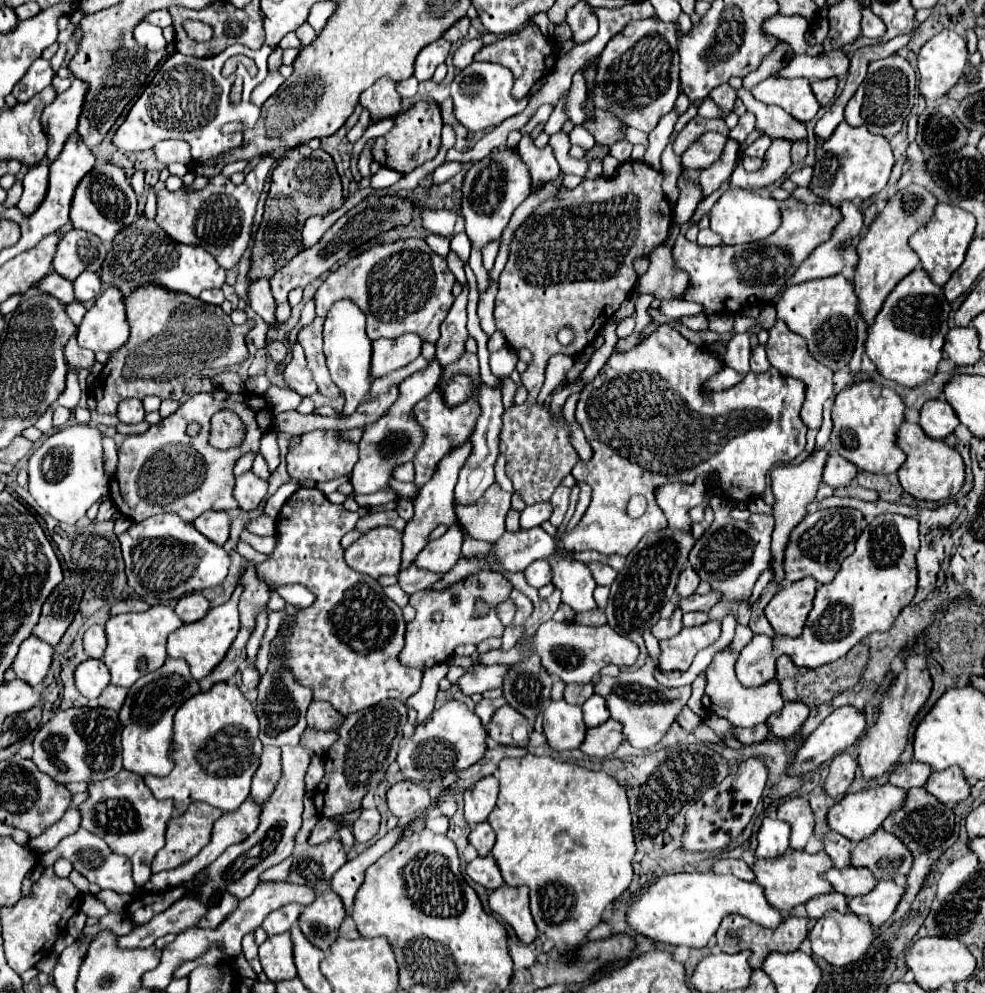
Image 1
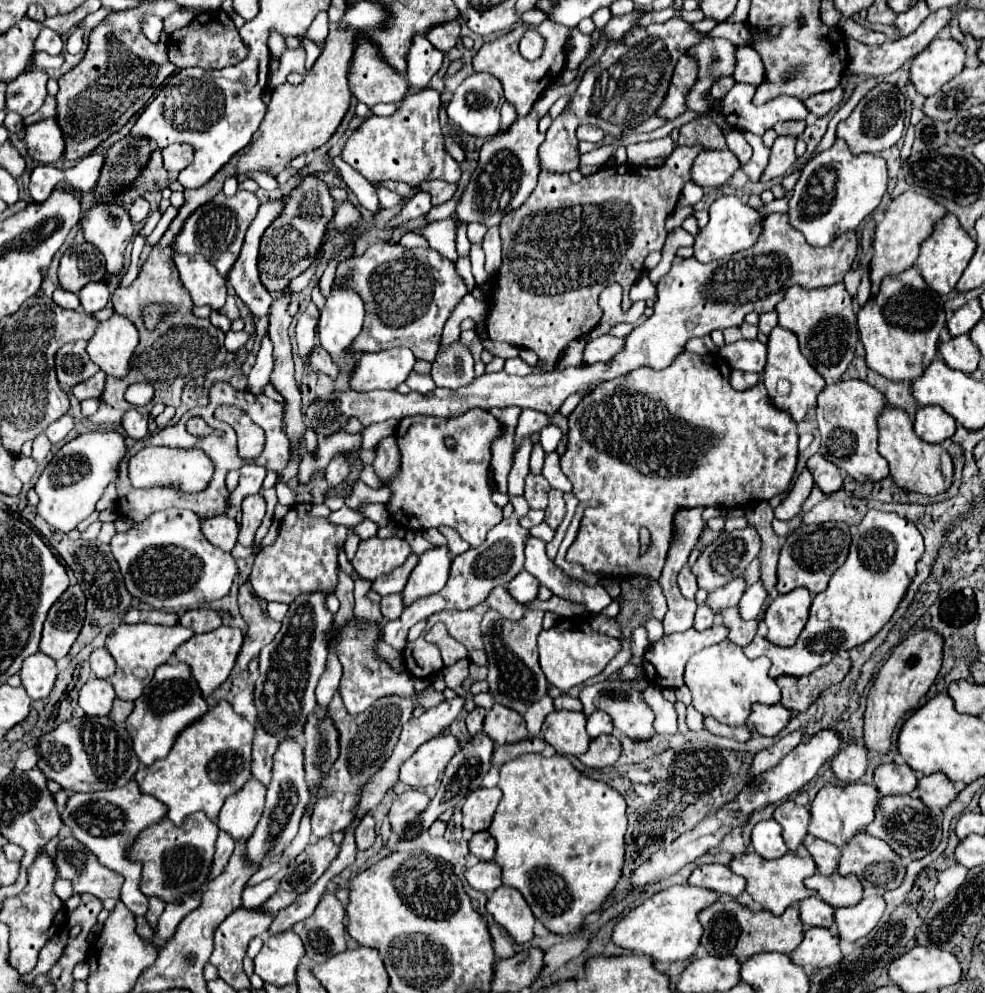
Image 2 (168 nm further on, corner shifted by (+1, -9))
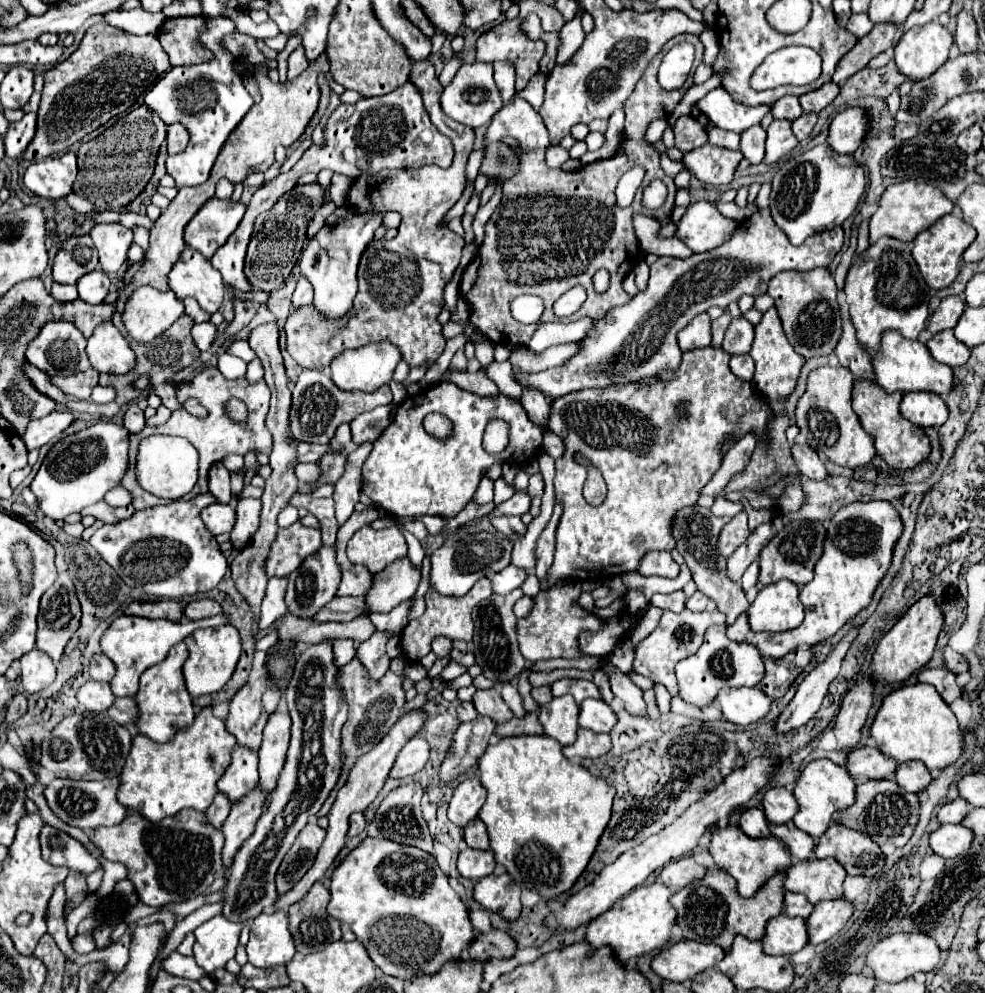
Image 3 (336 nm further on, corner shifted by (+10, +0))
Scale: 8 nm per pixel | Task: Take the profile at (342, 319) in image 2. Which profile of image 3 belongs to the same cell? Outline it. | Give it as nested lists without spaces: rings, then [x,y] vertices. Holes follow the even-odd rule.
[[[328,215],[324,227],[312,239],[308,239],[306,249],[302,251],[300,271],[314,285],[314,305],[322,315],[338,319],[346,315],[348,309],[352,307],[352,301],[358,291],[356,269],[364,249],[372,241],[374,231],[380,227],[380,221],[382,221],[380,217],[372,215],[350,215],[350,217]]]

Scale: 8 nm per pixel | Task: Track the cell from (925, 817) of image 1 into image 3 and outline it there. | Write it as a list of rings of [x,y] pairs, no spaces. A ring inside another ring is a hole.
[[[874,779],[860,783],[856,787],[856,801],[850,809],[842,809],[834,813],[834,821],[842,823],[850,829],[866,833],[876,845],[892,843],[896,847],[904,847],[914,833],[914,825],[918,821],[918,797],[914,793],[902,793],[894,779]]]

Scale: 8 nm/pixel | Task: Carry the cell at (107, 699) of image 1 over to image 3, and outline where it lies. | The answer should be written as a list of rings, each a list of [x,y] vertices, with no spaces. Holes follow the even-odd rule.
[[[130,697],[116,699],[114,705],[110,707],[108,715],[110,715],[116,723],[120,723],[120,725],[124,725],[124,727],[134,725],[136,719],[138,719],[138,705],[136,705],[136,699],[130,699]]]

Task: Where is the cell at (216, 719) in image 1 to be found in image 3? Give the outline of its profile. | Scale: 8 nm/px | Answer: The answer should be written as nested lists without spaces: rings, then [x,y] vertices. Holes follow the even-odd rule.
[[[204,707],[190,727],[178,731],[174,739],[164,745],[138,733],[132,739],[132,749],[120,775],[118,801],[128,809],[140,811],[142,817],[152,823],[188,807],[206,811],[218,793],[216,781],[230,765],[234,745],[236,739],[226,731],[224,721],[214,717],[212,707]]]

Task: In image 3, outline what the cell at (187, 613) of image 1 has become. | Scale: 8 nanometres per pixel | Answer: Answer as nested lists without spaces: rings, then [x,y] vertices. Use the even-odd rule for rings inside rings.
[[[200,599],[200,601],[190,601],[184,609],[184,615],[188,619],[206,619],[206,617],[218,615],[220,611],[222,607],[214,599]]]

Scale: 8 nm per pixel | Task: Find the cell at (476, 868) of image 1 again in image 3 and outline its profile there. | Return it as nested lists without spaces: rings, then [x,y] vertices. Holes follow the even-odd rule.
[[[464,849],[458,855],[458,871],[466,879],[482,879],[494,871],[494,853],[480,849]]]

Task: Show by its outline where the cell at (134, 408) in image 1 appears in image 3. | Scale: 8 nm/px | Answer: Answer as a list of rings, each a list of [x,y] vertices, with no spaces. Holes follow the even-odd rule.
[[[132,403],[124,415],[124,427],[128,433],[140,433],[144,429],[144,413],[136,403]]]

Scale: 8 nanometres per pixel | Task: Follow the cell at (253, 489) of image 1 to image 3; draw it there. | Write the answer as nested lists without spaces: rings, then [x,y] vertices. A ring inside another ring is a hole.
[[[240,499],[236,507],[238,519],[230,533],[230,543],[236,551],[242,551],[260,525],[260,499]]]

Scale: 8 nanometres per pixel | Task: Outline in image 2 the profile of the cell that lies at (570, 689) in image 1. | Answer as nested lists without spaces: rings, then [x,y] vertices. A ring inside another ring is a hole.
[[[561,694],[559,698],[555,698],[555,708],[557,710],[577,710],[577,712],[583,712],[583,704],[579,702],[579,698],[571,698],[567,694]]]

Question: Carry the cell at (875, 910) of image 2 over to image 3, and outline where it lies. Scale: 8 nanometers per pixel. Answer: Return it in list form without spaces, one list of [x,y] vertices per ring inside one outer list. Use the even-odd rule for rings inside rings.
[[[846,899],[822,901],[816,903],[810,917],[806,919],[806,927],[810,933],[810,945],[820,945],[834,937],[850,919],[852,903]]]

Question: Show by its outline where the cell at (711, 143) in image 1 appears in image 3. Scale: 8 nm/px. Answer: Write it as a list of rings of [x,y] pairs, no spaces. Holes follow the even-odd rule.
[[[702,145],[684,155],[684,165],[702,183],[728,185],[734,179],[736,167],[742,161],[740,151],[730,151],[724,147]]]

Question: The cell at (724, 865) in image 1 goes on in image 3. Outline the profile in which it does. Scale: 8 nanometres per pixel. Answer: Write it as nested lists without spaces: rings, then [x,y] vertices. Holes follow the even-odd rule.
[[[682,857],[678,861],[670,861],[664,865],[664,869],[658,873],[656,881],[666,885],[672,891],[682,889],[684,885],[688,885],[694,877],[704,877],[706,867],[698,865],[692,857]]]

